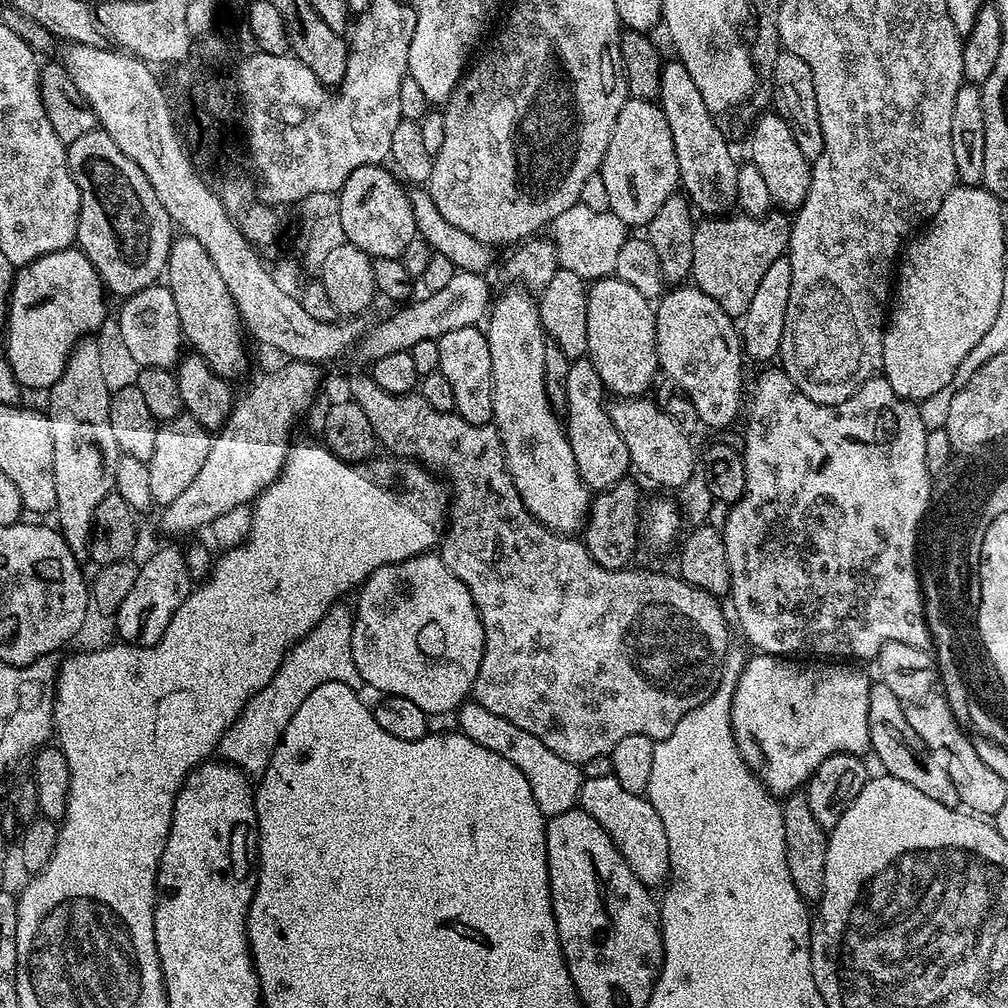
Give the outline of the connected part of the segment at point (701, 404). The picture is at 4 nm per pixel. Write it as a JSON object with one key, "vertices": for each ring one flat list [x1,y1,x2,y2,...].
{"vertices":[[676,286,671,290,665,291,659,297,658,303,655,305,654,311,656,313,656,359,658,361,658,368,661,373,664,372,673,380,675,387,683,392,685,396,690,398,690,402,694,402,694,410,698,410,698,418,701,425,708,428,728,428,735,420,736,415,741,415,742,401,746,396,746,384,744,388,744,364,746,365,746,357,740,346,740,334,737,325,734,323,733,317,727,316,722,310,722,306,718,306,718,302,714,302,714,298,710,298,710,294,702,294,702,290,695,286]]}

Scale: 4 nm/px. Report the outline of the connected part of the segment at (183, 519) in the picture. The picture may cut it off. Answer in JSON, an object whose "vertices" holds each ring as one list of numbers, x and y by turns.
{"vertices":[[288,360,281,368,266,373,241,400,239,397,233,403,228,421,215,433,210,454,206,454,206,462,194,482,174,502,163,505,160,524,170,535,207,529,227,511,251,505,279,478,292,451,292,431,320,388,320,371,307,360]]}

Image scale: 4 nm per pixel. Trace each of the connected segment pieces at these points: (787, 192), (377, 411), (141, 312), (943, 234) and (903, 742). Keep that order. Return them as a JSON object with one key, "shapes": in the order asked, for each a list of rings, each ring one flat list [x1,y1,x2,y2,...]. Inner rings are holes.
{"shapes":[[[768,110,756,120,752,128,752,156,750,163,758,166,766,187,770,189,770,198,777,209,785,213,795,213,796,209,806,202,806,194,810,194,812,181,812,165,798,150,798,142,794,142,794,134,788,123,775,111],[765,115,765,116,764,116]],[[371,374,350,377,347,395,362,410,362,414,366,414,379,447,388,451,385,453,396,458,417,461,433,473,439,474,450,485,450,511,438,554,444,559,446,566,450,566,450,574,454,574,454,578,458,578,468,587,470,598,474,598,474,606,482,618,484,653,482,666,478,666,478,678,472,687,475,703,486,706,486,710,498,714,498,718,514,722,514,726,522,726,522,730,526,730,531,736,536,736,538,742,550,746,554,754,583,766,586,762,590,762,590,758,611,754,614,746,618,746,618,742,622,742,622,738,627,738,630,734,649,736,654,742,664,740,670,734,674,734,674,726,678,726,678,722,682,722,682,718,686,718,690,710,702,706,702,702,706,702,706,698,714,694,714,690,720,685,724,655,728,653,730,647,728,620,720,609,721,601,717,597,711,596,706,590,695,588,693,584,687,584,676,574,667,576,664,572,643,572,642,569,636,568,637,566,627,568,598,566,598,562,590,558,586,546,579,539,568,534,552,532,546,525,539,524,530,514,530,510,526,510,514,486,514,478,508,472,504,457,504,447,492,424,474,426,457,416,455,412,434,410,434,406,430,406,430,402,426,402,426,398,422,398,419,394,406,396,390,394,382,390,378,382,374,382]],[[157,282,149,286,146,290,136,292,127,297,120,308,120,340,124,343,124,348,128,351,130,359,140,368,170,368,175,369,182,359,182,351,186,341,184,331,178,318,178,306,174,306,174,294,171,288,163,283]],[[983,186,954,187,950,190,950,194,946,194,946,202,942,202,942,206,938,206,938,214,934,214,923,231,915,237,917,240,912,252,905,251,903,253,898,264,898,271,894,276,894,295,891,297,890,311,886,316,884,345,880,359,884,379,890,382,894,394,898,394,902,399,919,402,945,391,951,385,954,370,962,363,962,358,966,358,966,354,970,354,970,350,974,350,974,346,978,346,978,342,982,342,986,330,990,330,990,326,994,326,994,318,998,318,998,306,1002,306,1002,282,1006,278,1006,272,1004,272,1004,220,1000,217,1000,208,1002,208,1001,200]],[[873,683,870,690,870,708,868,710,868,721,870,722,870,752,880,759,880,764,887,775,914,786,914,790,922,790,926,798,934,798,934,802,942,802,942,806,956,808,960,804,958,790,954,790,954,782,950,782,950,774,940,764,934,754,914,734,910,722,906,722,904,713,905,705,884,684]]]}

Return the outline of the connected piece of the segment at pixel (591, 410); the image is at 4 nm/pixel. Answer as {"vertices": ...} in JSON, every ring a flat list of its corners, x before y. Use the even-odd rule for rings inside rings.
{"vertices":[[581,358,572,361,570,374,566,378,566,431,570,450,574,450,574,460,578,462,578,474,582,482,593,493,599,494,605,488,612,488,629,475,632,459,622,442,622,434,614,426,608,413,606,389,598,370,594,370,591,360]]}

